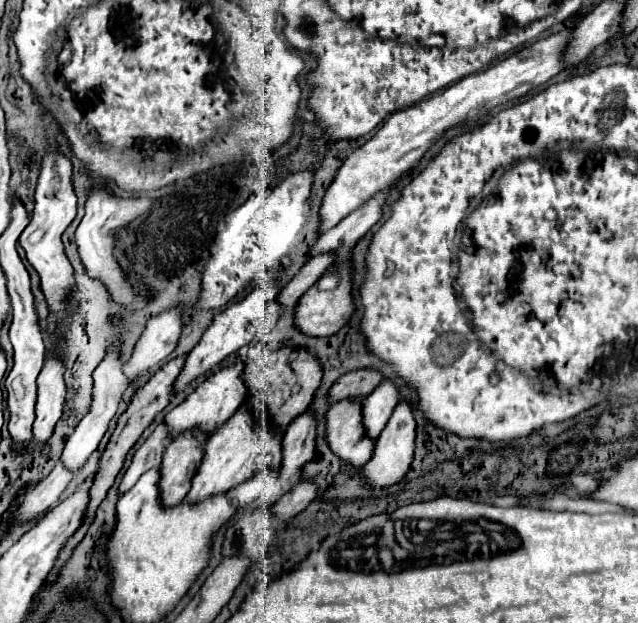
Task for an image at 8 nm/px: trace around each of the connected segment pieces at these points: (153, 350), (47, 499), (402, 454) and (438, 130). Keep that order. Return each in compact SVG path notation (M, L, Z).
M169 309L167 313L161 313L147 323L143 335L135 343L133 355L123 365L123 373L127 375L129 385L133 385L135 379L139 379L143 373L157 367L159 361L167 359L179 341L181 327L183 323L177 309Z
M61 463L55 465L55 469L39 483L35 485L23 499L19 513L17 513L17 525L25 525L41 515L45 515L51 507L59 505L59 495L71 481L71 473L61 467Z
M399 403L383 429L381 437L375 441L375 451L371 459L361 467L359 475L365 479L365 487L369 489L385 489L391 485L397 485L405 479L411 461L415 453L415 417L413 417L413 407L409 403Z
M563 29L559 33L553 33L547 39L539 39L533 45L523 47L521 51L513 53L511 57L491 65L485 71L479 71L475 75L463 77L455 85L447 87L445 91L433 95L431 99L425 99L405 111L393 113L385 119L385 123L379 127L379 131L357 151L353 151L347 161L339 167L333 183L323 195L323 203L319 207L319 235L333 229L339 221L343 221L347 215L351 215L355 209L365 205L375 193L389 187L397 177L407 173L421 157L423 153L437 141L445 129L465 123L465 121L479 121L483 115L487 115L493 107L507 103L509 99L523 97L527 91L531 91L537 85L543 85L553 75L561 73L567 63L565 51L569 45L573 29Z

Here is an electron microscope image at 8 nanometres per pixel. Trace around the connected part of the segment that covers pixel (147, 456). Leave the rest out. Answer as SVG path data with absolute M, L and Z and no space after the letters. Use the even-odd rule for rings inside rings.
M157 425L155 431L151 433L151 437L137 449L129 469L123 473L123 479L119 483L119 495L125 495L137 481L137 477L149 469L155 469L161 465L161 453L165 451L167 445L167 427L165 425Z

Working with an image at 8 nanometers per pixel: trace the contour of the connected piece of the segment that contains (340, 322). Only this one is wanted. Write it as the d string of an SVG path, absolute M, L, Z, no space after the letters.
M349 263L339 267L339 275L341 275L341 281L335 289L321 291L317 285L313 285L299 299L299 303L295 307L295 329L299 333L303 333L307 337L331 337L349 321L351 313L355 311L353 299L351 299L351 269L349 269Z

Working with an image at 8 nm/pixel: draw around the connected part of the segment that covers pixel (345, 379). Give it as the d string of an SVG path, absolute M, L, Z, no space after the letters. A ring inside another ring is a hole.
M359 369L339 377L329 389L329 403L343 399L365 399L381 383L381 375L371 369Z

